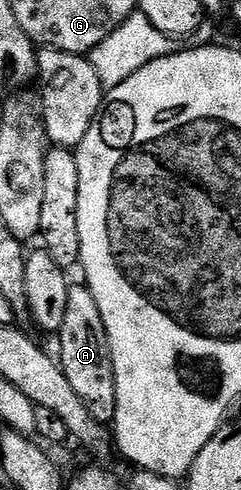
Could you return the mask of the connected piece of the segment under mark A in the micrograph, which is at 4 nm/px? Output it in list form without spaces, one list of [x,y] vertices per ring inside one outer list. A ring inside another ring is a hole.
[[[73,283],[66,294],[66,318],[62,318],[62,326],[58,333],[58,363],[66,374],[74,394],[78,394],[82,406],[90,410],[90,418],[108,426],[115,421],[118,406],[112,351],[106,334],[106,322],[102,322],[102,314],[98,311],[98,302],[94,302],[94,294],[89,290],[87,283],[79,283]]]

